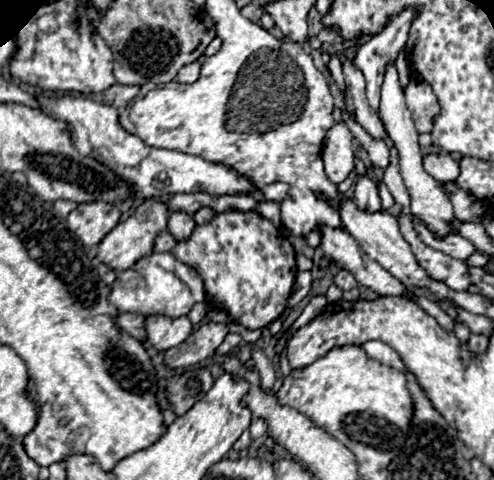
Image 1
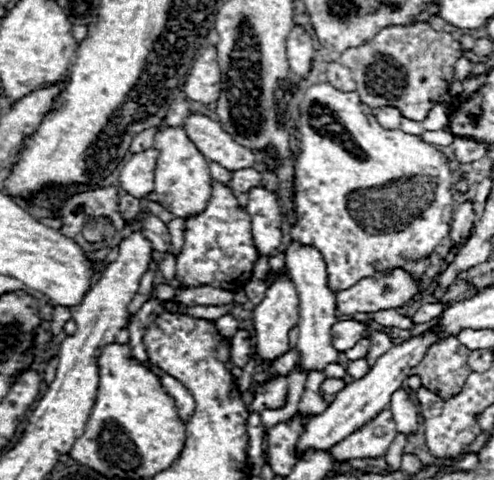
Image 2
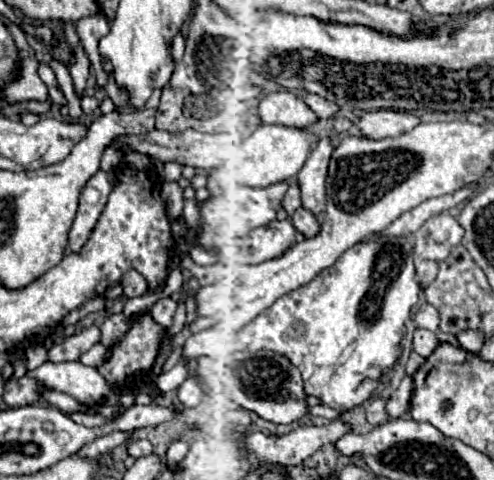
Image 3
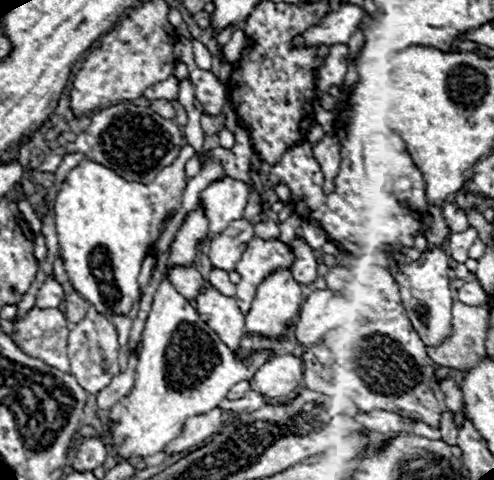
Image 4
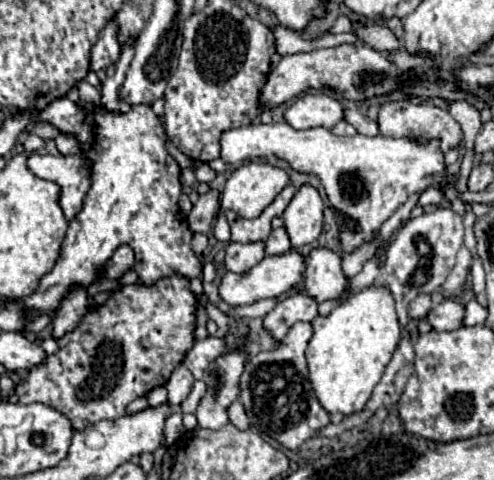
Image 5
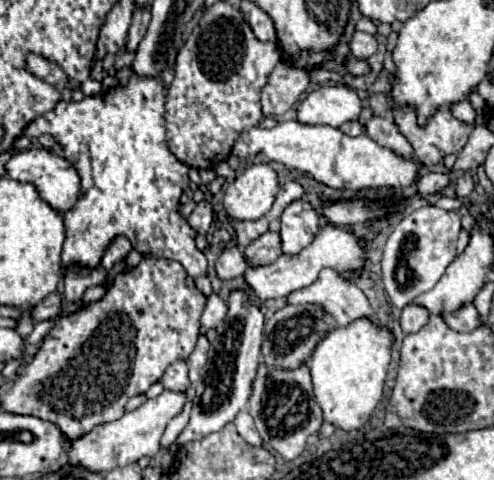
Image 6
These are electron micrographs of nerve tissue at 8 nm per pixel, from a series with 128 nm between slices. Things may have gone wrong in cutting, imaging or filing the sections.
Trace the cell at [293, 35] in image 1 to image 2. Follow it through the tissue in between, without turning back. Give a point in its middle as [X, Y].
[464, 217]

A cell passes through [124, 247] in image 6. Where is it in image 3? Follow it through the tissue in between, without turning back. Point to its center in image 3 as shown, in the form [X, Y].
[134, 285]

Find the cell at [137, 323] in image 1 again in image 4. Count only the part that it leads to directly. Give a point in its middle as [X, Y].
[253, 400]

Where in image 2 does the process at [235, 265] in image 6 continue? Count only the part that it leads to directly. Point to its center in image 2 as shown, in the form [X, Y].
[267, 215]

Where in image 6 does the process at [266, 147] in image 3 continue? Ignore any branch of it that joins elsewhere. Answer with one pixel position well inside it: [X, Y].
[252, 195]

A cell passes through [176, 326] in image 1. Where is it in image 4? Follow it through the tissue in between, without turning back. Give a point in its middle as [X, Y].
[279, 375]

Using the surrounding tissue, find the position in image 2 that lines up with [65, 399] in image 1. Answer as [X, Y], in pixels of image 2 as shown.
[40, 138]

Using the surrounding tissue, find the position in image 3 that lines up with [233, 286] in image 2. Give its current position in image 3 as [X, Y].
[201, 252]

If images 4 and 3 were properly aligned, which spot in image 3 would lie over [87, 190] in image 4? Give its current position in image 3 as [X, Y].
[340, 375]

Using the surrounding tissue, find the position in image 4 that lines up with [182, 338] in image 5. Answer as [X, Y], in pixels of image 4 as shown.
[239, 130]

